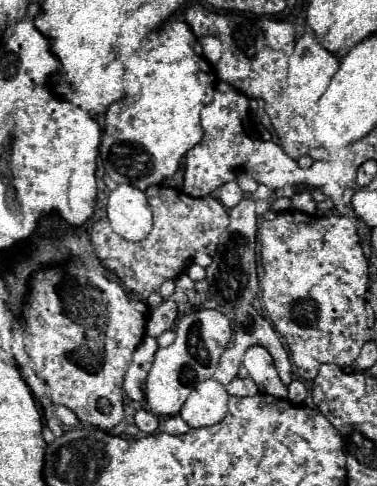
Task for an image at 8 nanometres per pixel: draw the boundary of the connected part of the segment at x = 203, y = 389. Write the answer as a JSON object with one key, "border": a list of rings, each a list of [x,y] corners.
{"border":[[[208,379],[198,383],[194,393],[182,405],[182,419],[190,427],[208,427],[222,421],[228,413],[228,391],[220,381]]]}

